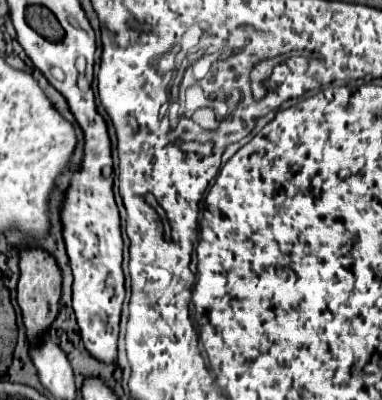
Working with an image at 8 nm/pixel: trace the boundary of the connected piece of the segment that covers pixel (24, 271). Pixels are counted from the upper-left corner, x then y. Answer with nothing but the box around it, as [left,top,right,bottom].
[18,249,62,341]

